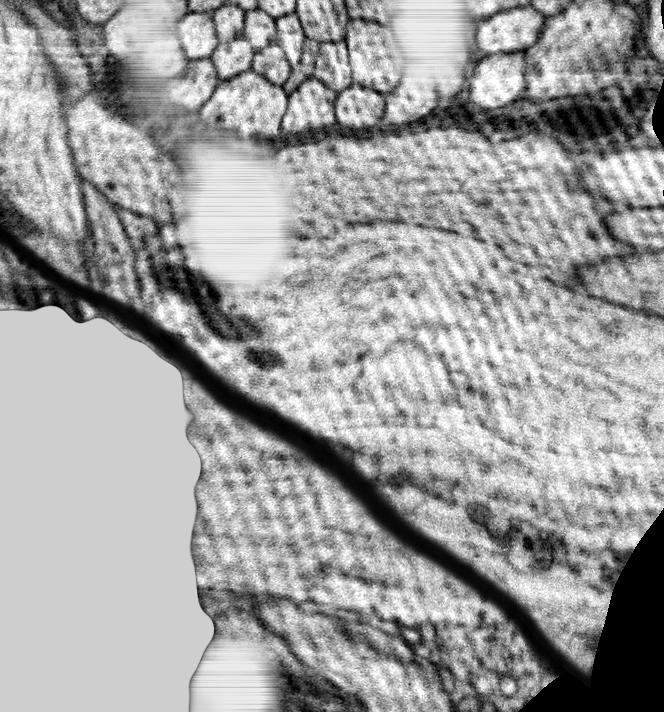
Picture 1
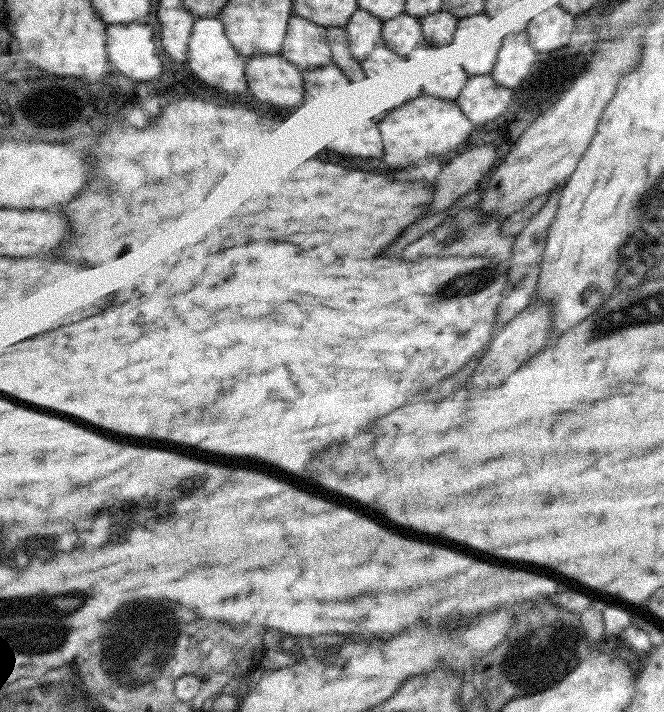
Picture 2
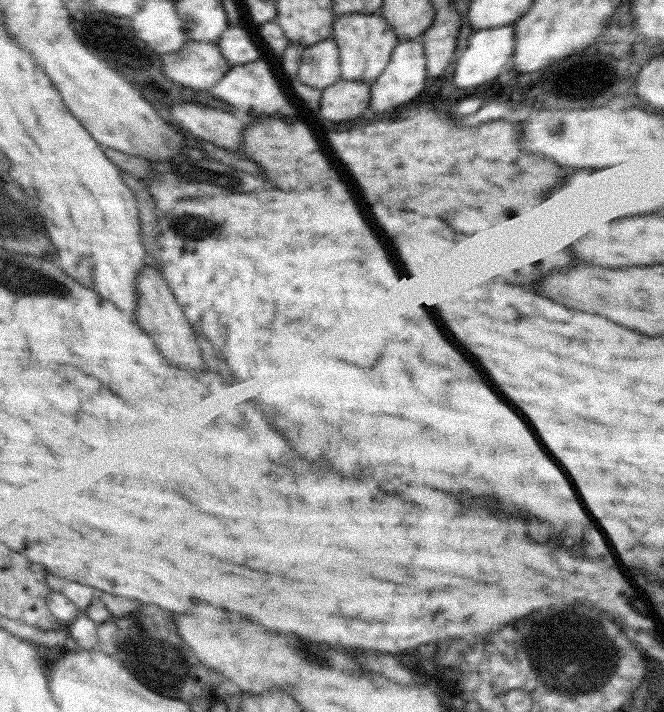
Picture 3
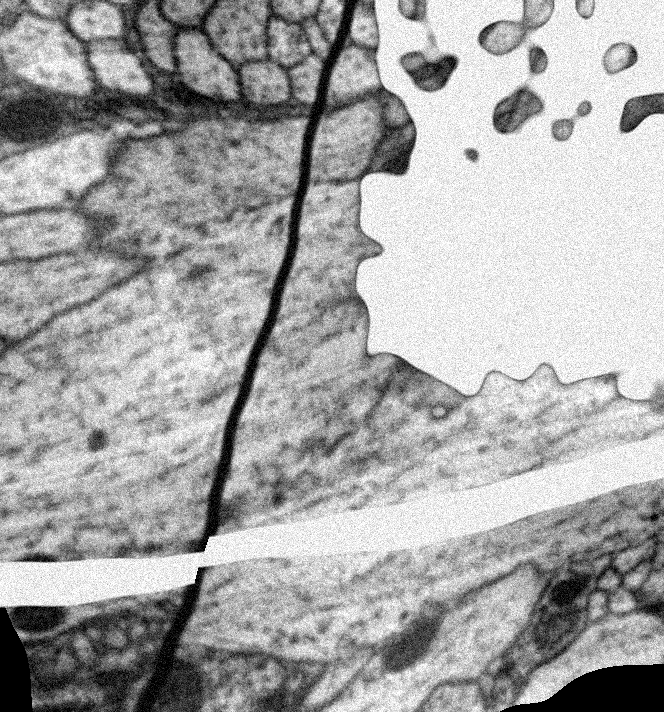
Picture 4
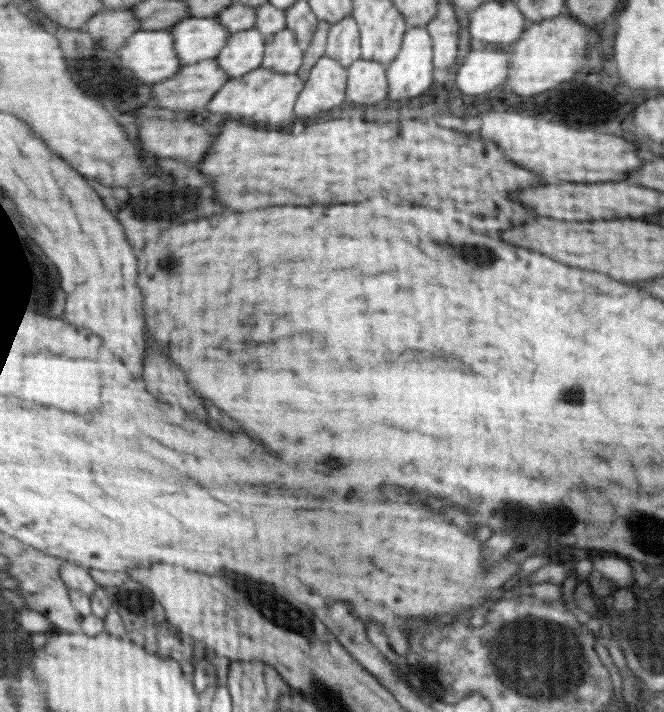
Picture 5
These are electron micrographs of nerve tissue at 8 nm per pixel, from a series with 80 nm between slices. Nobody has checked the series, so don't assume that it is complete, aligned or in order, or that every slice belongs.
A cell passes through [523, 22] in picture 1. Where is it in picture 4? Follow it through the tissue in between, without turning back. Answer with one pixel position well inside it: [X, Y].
[91, 20]

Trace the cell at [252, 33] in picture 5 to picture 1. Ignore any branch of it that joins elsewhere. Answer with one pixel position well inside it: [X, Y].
[232, 58]

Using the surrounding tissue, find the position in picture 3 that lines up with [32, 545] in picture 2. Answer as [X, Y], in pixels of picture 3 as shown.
[650, 568]

